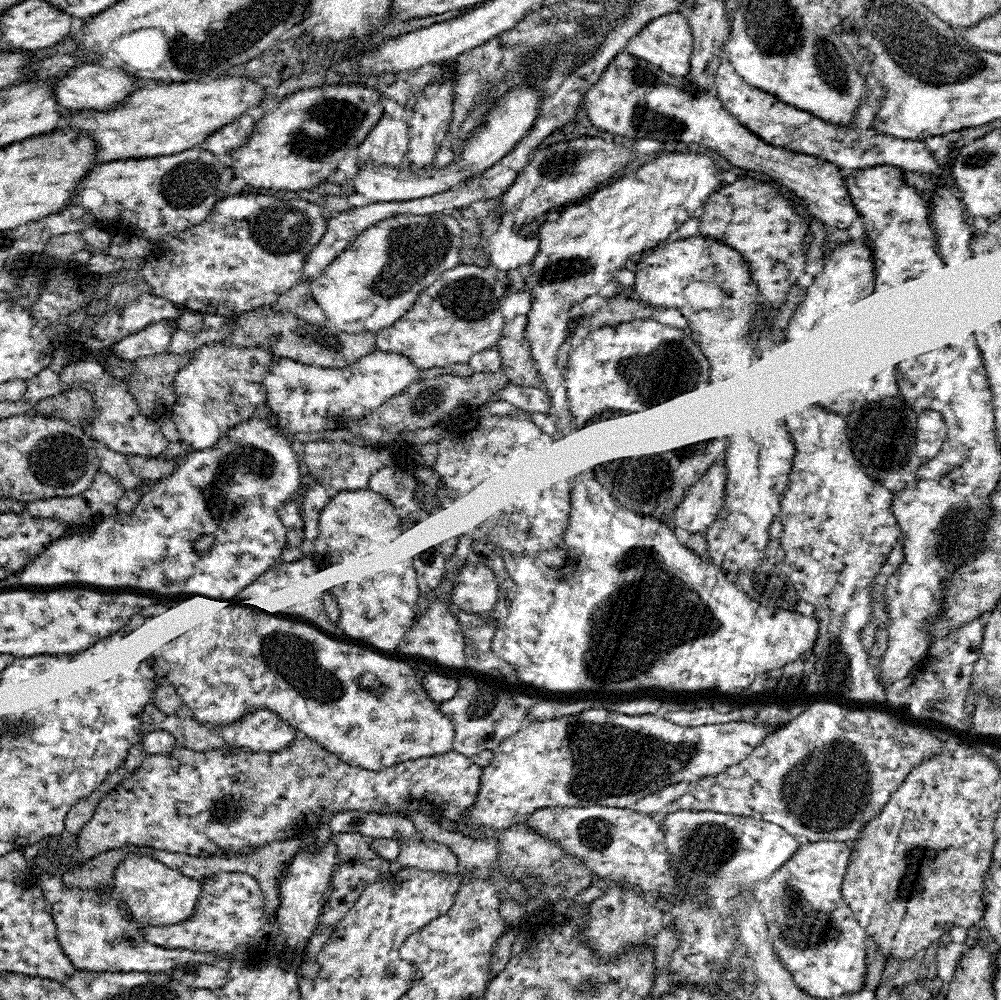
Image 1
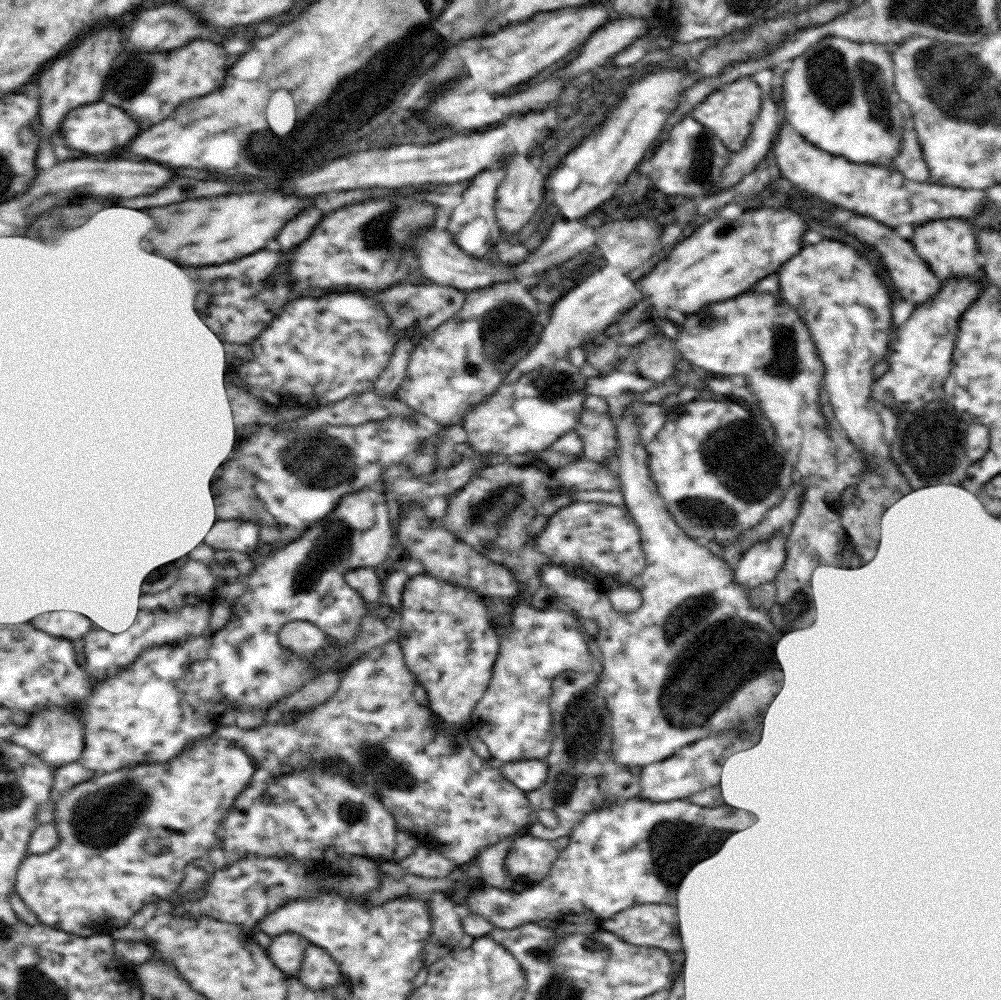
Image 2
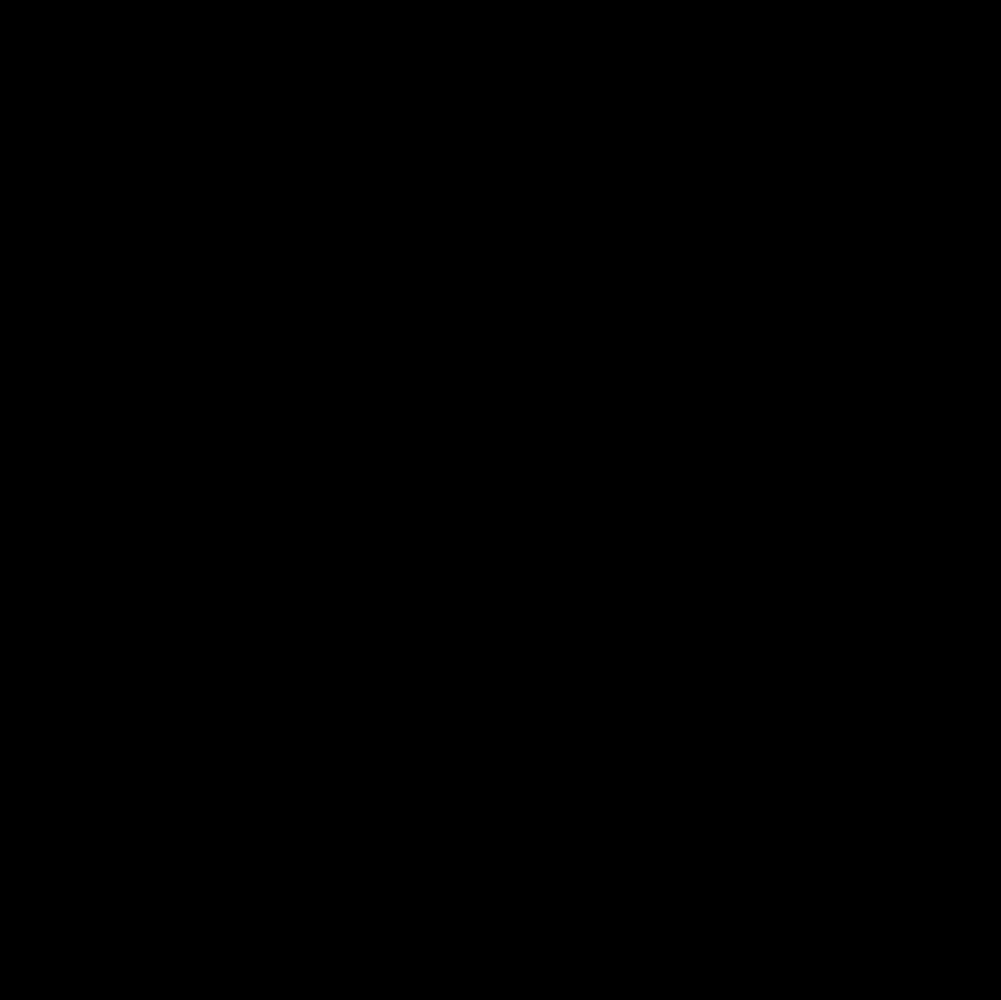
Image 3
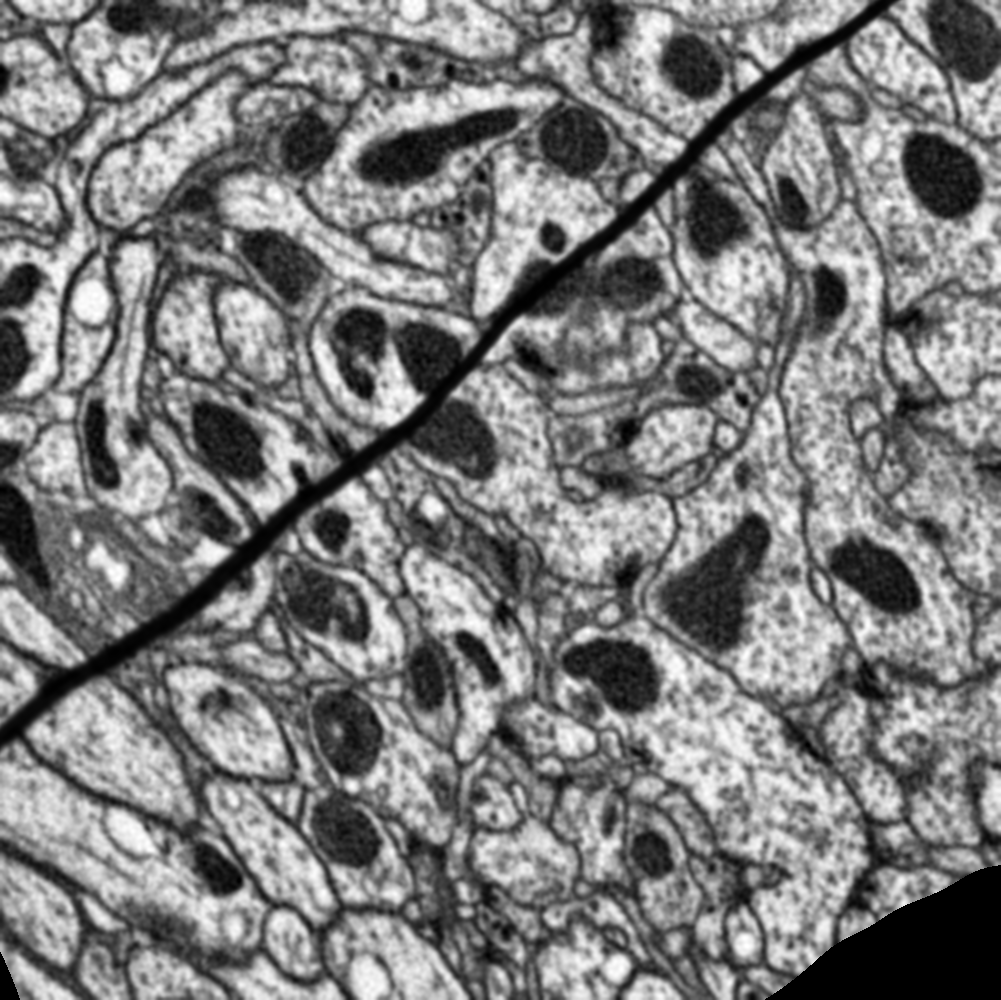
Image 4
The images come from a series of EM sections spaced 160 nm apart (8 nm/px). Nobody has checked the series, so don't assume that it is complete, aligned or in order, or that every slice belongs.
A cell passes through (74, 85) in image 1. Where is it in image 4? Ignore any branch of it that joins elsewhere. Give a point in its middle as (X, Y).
(284, 927)

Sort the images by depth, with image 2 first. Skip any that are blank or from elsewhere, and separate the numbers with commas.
2, 1, 4

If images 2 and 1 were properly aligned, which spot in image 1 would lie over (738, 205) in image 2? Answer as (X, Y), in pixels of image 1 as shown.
(675, 136)

